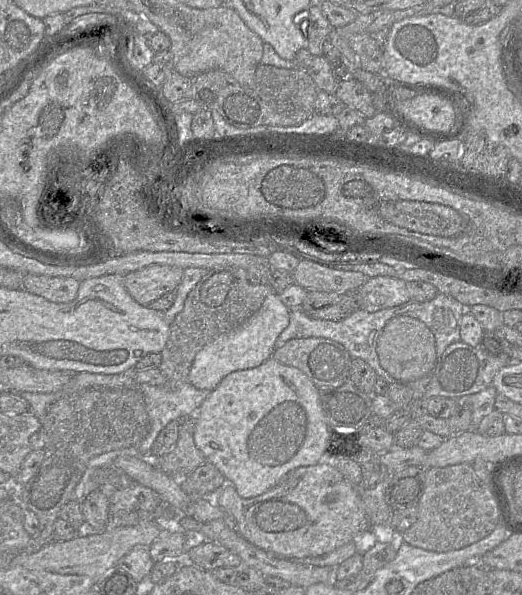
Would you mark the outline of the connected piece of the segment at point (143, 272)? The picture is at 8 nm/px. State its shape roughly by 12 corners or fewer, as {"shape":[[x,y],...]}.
{"shape":[[150,265],[124,276],[143,306],[177,289],[184,270]]}

